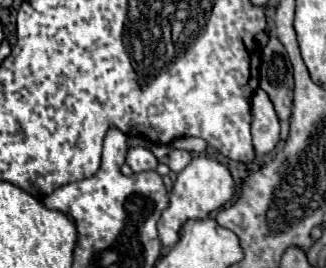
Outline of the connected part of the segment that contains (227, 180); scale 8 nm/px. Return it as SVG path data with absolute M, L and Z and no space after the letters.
M207 156L195 158L183 172L177 174L175 186L171 190L171 204L163 212L163 216L157 224L163 246L171 248L173 244L177 244L177 240L181 238L181 224L185 224L185 220L207 218L211 212L221 210L233 198L233 194L235 194L235 180L227 166L223 166L215 158L207 158Z

